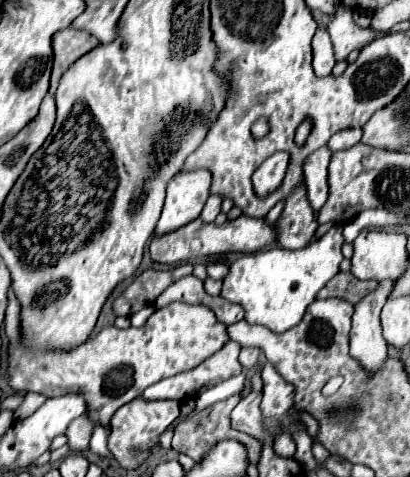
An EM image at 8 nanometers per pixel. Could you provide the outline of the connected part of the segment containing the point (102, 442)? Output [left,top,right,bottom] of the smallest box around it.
[89,425,114,459]

